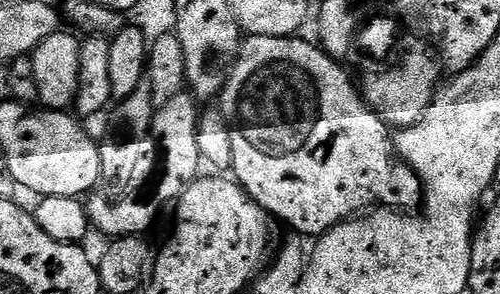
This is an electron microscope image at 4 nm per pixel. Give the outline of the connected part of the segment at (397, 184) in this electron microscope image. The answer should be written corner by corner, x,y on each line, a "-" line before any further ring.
248,35
239,45
239,54
235,63
231,65
227,82
221,93
221,107
227,124
231,128
233,138
233,162
230,171
234,179
242,184
243,189
249,193
252,200
257,201
268,214
276,221
284,220
296,233
304,237
318,238
337,224
344,223
354,212
362,213
366,204
375,204
384,200
393,210
415,210
420,207
425,195
423,183
414,170
400,159
395,151
395,141
392,129
383,121
382,116
363,99
360,89
347,77
347,72
342,68
342,63
336,62
323,51
322,47
310,44
307,40
299,40
295,36
253,36

